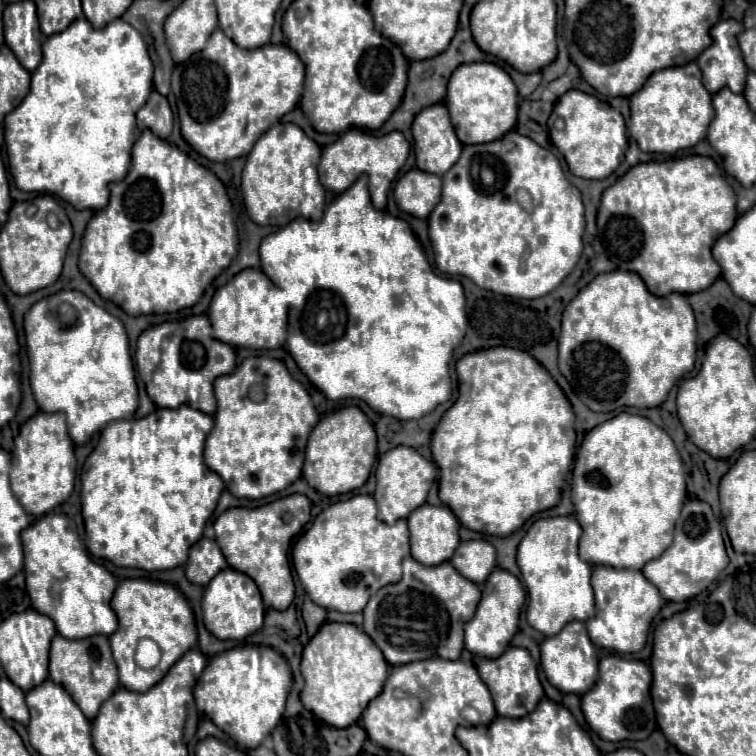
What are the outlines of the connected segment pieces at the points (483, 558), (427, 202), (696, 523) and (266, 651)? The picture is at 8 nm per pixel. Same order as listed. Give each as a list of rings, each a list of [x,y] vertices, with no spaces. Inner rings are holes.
[[[486,540],[460,542],[450,562],[464,578],[470,578],[474,584],[482,584],[496,568],[496,550]]]
[[[418,168],[406,172],[394,188],[396,204],[402,212],[426,220],[430,210],[440,202],[442,180],[436,174],[426,174]]]
[[[688,498],[676,522],[672,546],[662,556],[650,560],[642,568],[642,574],[646,574],[646,578],[654,582],[654,586],[658,586],[664,600],[686,602],[698,596],[702,590],[706,590],[726,566],[728,566],[728,556],[718,518],[712,514],[710,504],[698,498]]]
[[[238,646],[210,658],[196,684],[194,698],[198,710],[232,740],[244,748],[256,748],[282,720],[290,688],[292,672],[282,654],[270,646]]]

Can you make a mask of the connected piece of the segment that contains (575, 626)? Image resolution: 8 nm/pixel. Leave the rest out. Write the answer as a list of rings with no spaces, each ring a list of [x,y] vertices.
[[[582,622],[566,624],[556,636],[550,636],[542,642],[542,670],[548,682],[566,694],[586,694],[590,686],[594,686],[594,678],[598,672],[598,656],[596,646],[590,642],[588,632]]]

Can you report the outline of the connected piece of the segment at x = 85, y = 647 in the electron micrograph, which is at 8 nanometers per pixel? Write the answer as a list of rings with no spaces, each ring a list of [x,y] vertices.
[[[60,634],[54,636],[50,648],[50,678],[58,682],[78,702],[86,718],[94,720],[102,702],[118,690],[118,670],[106,636],[90,636],[84,640],[68,640]]]

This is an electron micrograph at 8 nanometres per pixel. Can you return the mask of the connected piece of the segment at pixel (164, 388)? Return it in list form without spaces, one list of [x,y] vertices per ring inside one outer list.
[[[190,316],[180,322],[164,322],[144,330],[136,344],[138,376],[146,384],[150,400],[160,408],[178,408],[182,404],[194,406],[204,414],[216,412],[214,380],[230,374],[236,368],[234,348],[212,338],[208,316]]]

